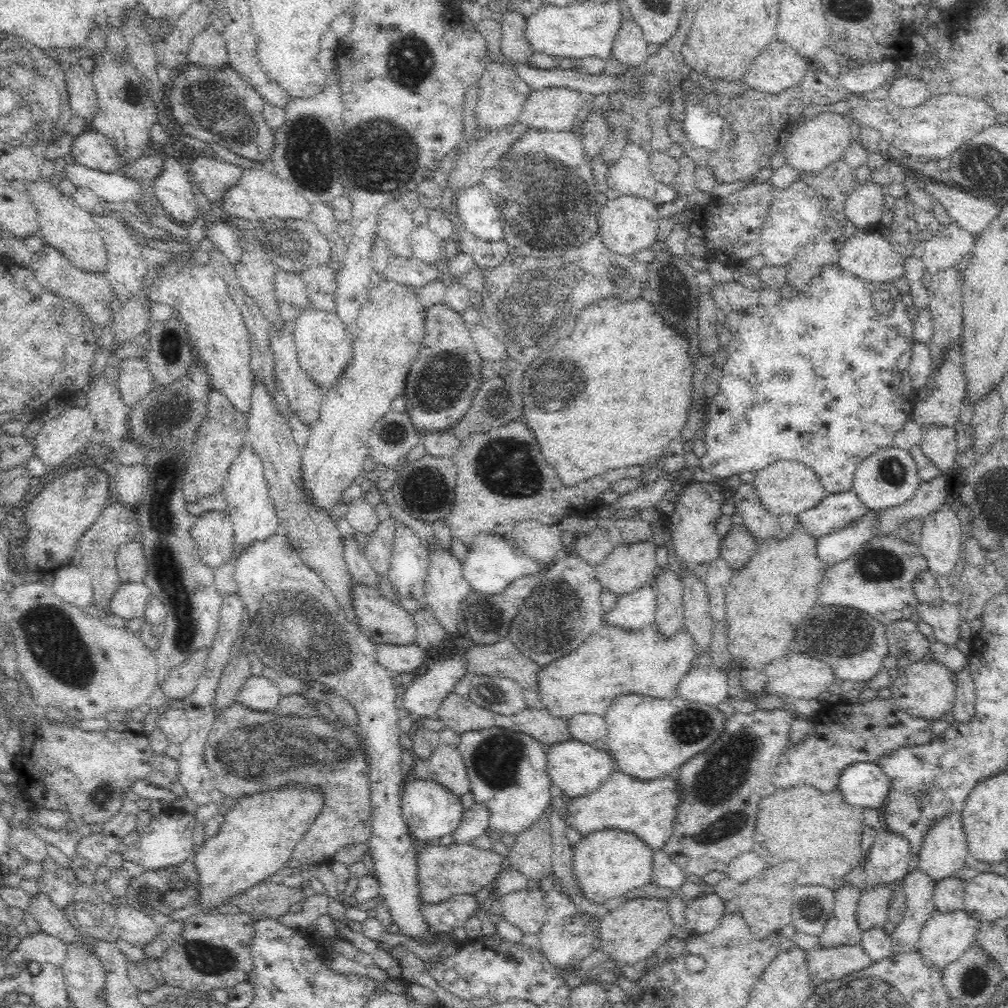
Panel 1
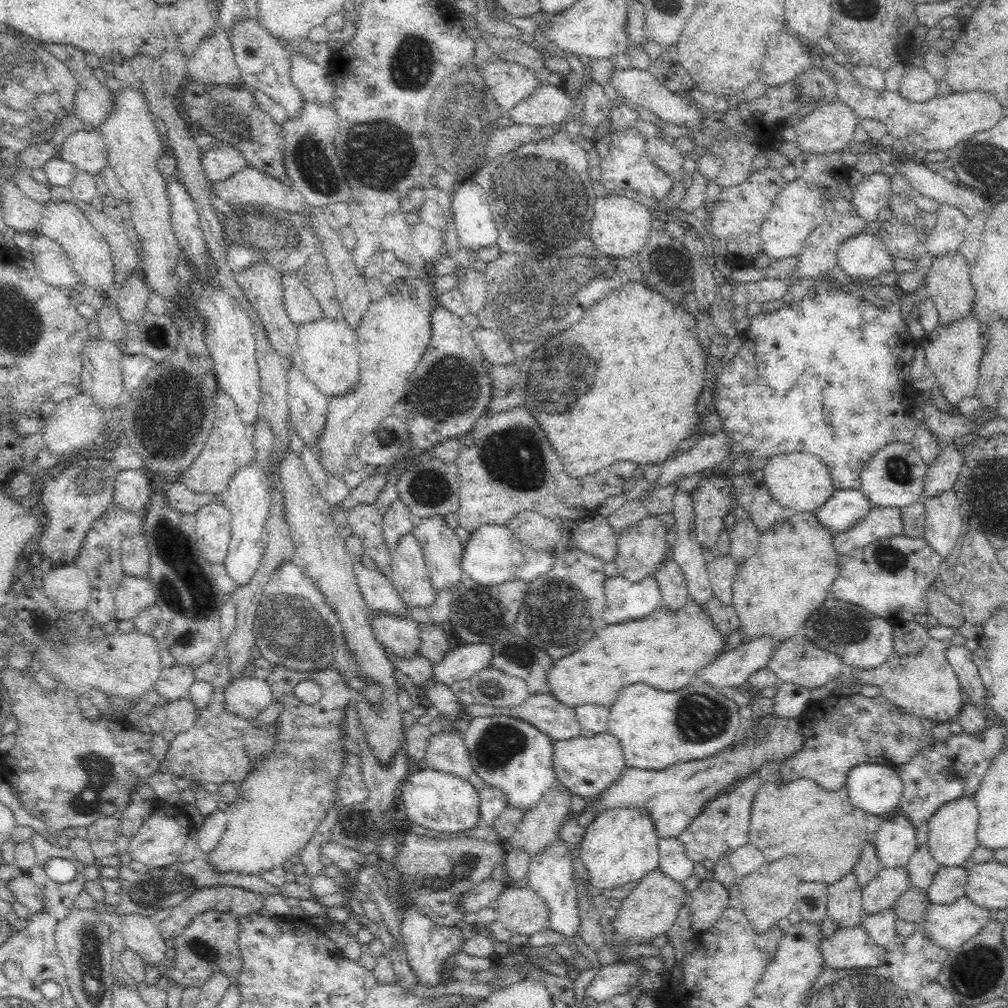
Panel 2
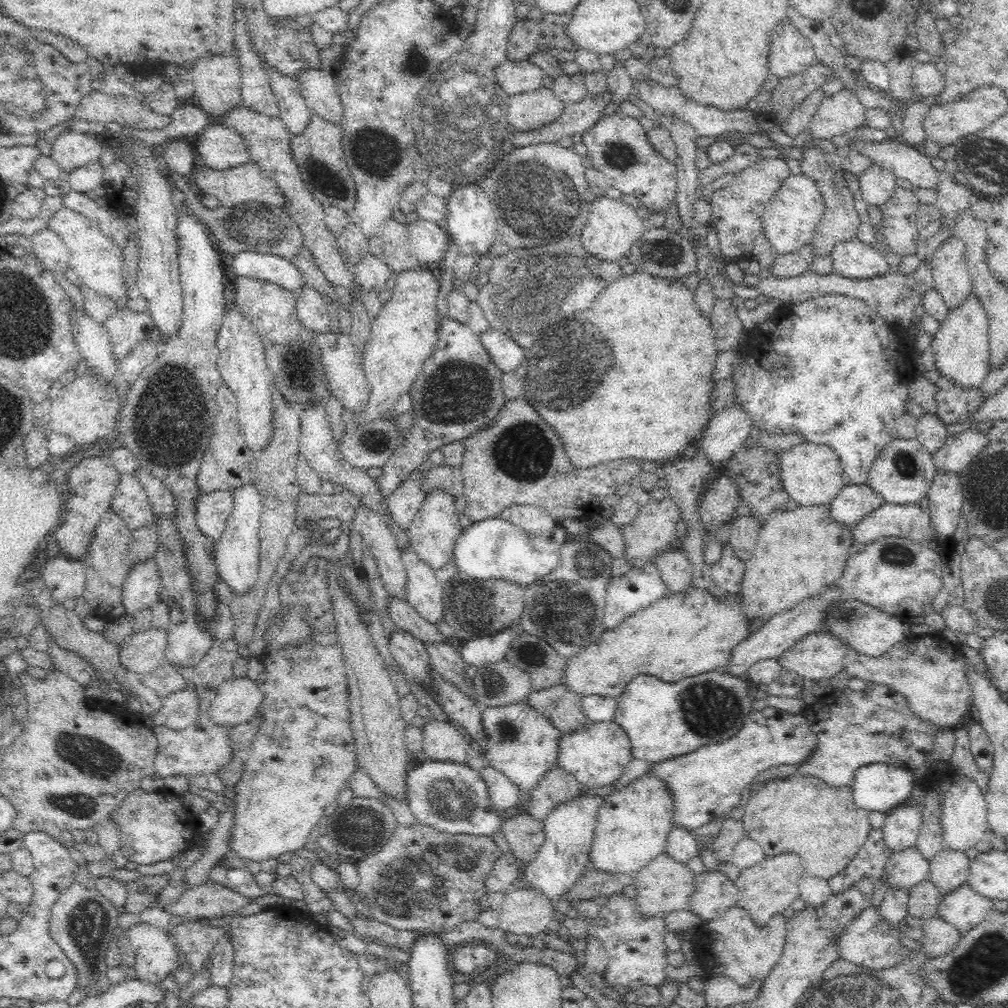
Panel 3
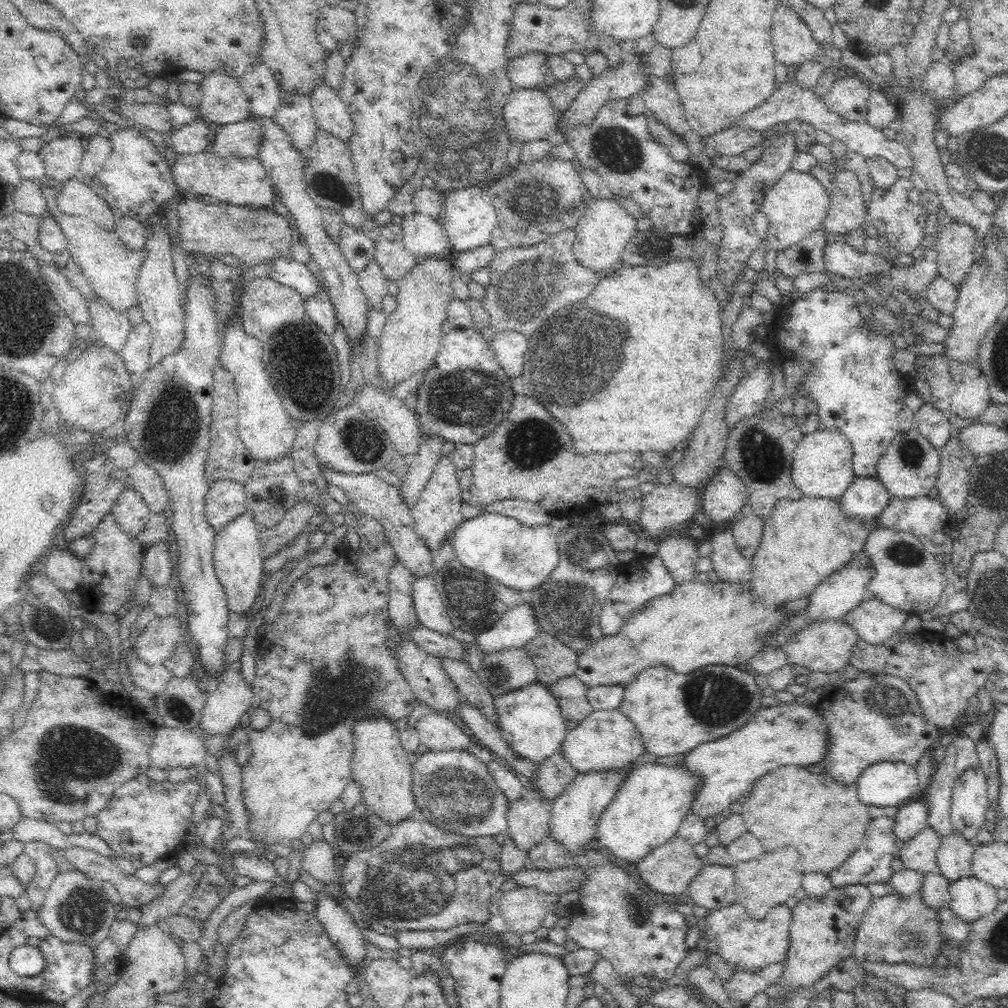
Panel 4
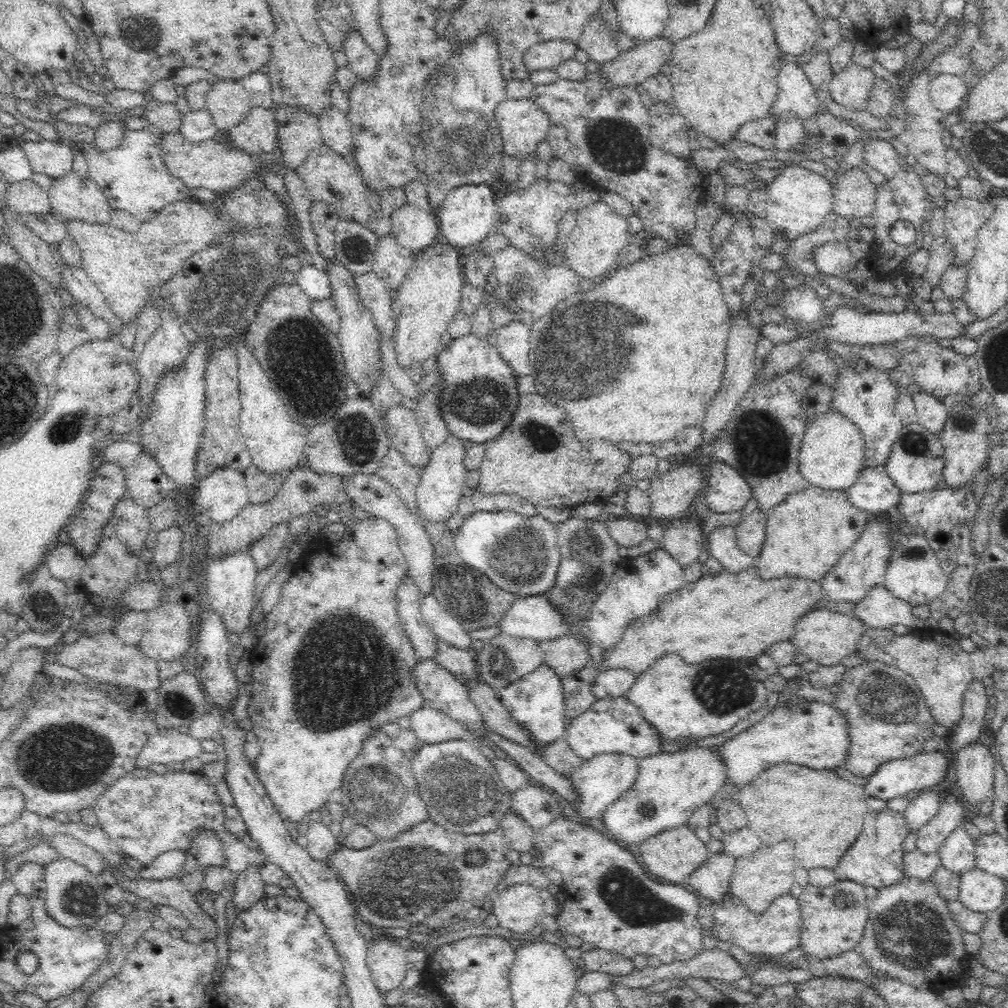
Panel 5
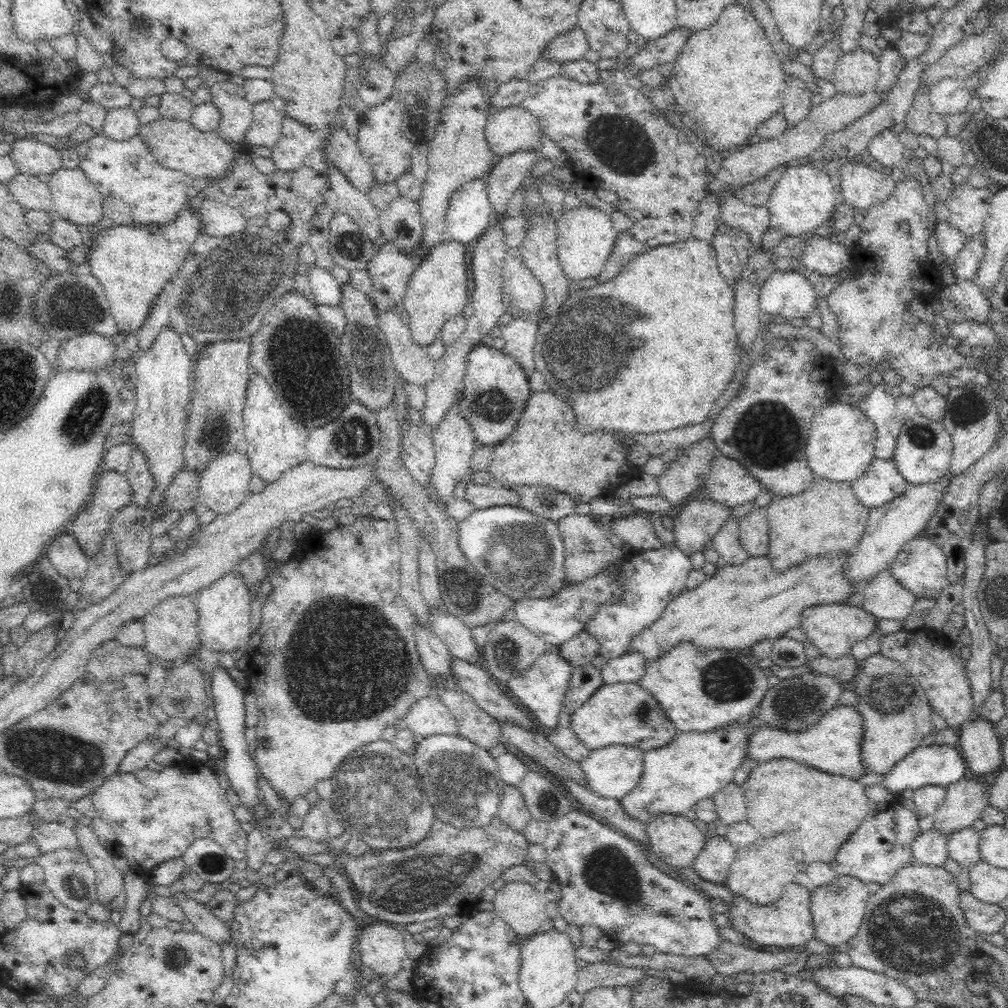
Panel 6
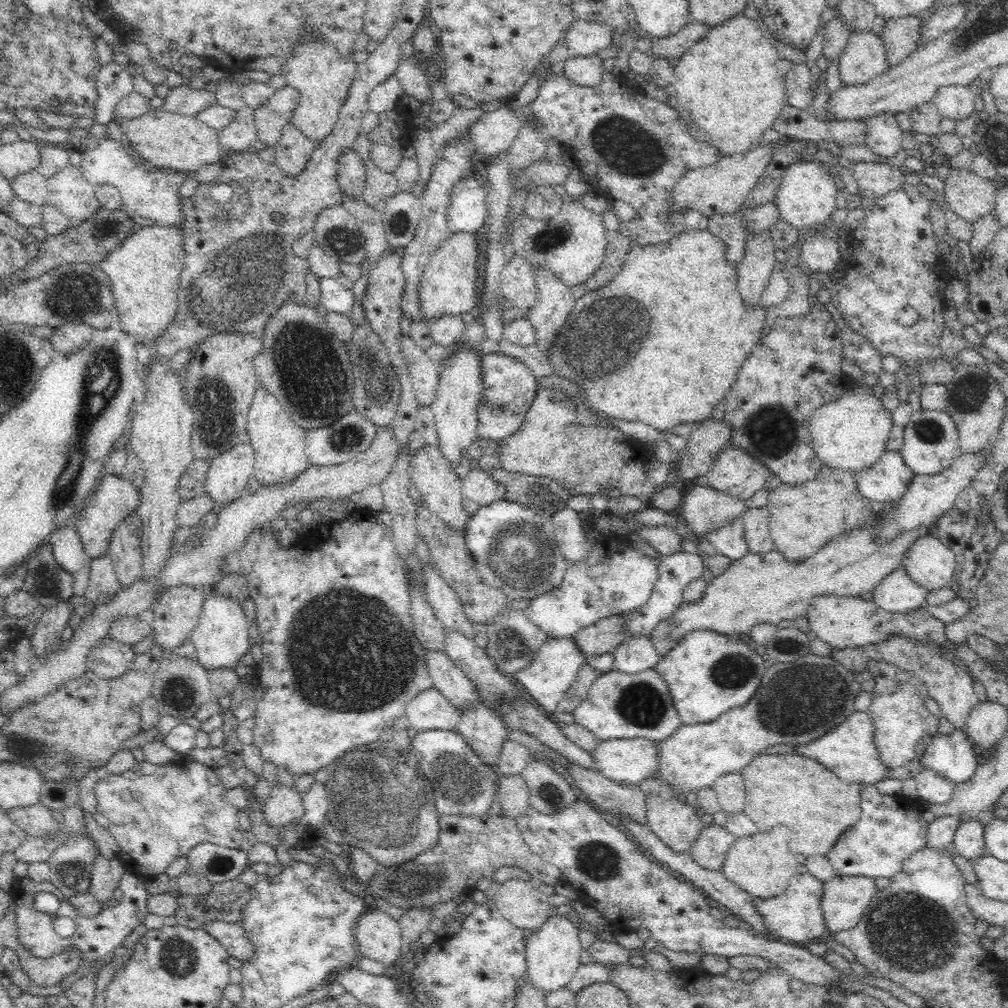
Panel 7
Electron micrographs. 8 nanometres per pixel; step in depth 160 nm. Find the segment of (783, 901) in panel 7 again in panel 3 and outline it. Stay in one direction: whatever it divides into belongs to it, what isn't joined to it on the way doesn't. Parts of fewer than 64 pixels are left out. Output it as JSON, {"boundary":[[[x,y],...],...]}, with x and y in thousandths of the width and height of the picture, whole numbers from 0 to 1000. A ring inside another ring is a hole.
{"boundary":[[[725,899],[716,909],[709,912],[696,915],[688,924],[689,928],[689,945],[690,951],[696,956],[698,963],[704,968],[718,968],[726,972],[728,976],[735,980],[742,980],[746,976],[750,976],[750,972],[757,972],[762,969],[766,960],[772,955],[772,952],[777,946],[779,937],[779,929],[781,911],[776,906],[766,909],[762,917],[757,920],[752,920],[747,916],[745,909],[741,903],[734,899]]]}

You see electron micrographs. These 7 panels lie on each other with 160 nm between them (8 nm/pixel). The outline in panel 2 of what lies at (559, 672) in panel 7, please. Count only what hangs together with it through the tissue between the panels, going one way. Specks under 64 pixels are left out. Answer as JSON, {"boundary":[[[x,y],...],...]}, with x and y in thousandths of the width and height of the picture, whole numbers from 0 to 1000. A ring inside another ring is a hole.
{"boundary":[[[500,709],[474,711],[465,716],[464,724],[459,729],[458,735],[464,746],[469,766],[479,774],[482,781],[492,781],[500,786],[502,801],[510,801],[522,806],[554,777],[548,760],[550,735],[540,726],[526,719],[524,715]]]}

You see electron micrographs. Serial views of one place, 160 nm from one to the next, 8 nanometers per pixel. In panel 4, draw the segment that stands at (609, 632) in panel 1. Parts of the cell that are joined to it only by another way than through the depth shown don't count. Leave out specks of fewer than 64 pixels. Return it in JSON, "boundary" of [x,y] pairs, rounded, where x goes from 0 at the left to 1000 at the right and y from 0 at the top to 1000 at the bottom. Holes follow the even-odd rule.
{"boundary":[[[694,572],[684,578],[671,580],[667,587],[643,597],[637,604],[628,606],[618,615],[618,621],[611,629],[603,629],[594,633],[573,648],[572,662],[569,671],[581,680],[589,683],[595,680],[621,681],[640,663],[657,661],[667,663],[673,669],[683,669],[690,663],[698,663],[702,659],[713,659],[725,662],[736,662],[748,649],[755,645],[752,633],[760,627],[768,625],[776,619],[776,613],[786,611],[773,605],[764,596],[750,595],[744,591],[744,577],[726,579],[713,575],[703,579]]]}

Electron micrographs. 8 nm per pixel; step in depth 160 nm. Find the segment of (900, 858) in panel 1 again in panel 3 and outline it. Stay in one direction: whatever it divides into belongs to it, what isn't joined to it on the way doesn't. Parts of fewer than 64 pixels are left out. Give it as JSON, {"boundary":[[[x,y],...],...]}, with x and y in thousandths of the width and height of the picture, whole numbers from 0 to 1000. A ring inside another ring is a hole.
{"boundary":[[[891,800],[879,807],[875,825],[878,838],[885,845],[895,845],[907,840],[913,829],[916,816],[914,802],[909,800]]]}

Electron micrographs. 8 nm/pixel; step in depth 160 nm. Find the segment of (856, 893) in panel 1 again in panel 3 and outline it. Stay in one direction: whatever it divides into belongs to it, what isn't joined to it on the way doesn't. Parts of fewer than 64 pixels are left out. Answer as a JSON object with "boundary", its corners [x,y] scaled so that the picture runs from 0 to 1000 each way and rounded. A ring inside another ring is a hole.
{"boundary":[[[864,822],[859,835],[843,857],[840,857],[840,860],[831,868],[821,873],[824,887],[832,888],[839,885],[847,876],[851,876],[859,869],[872,873],[885,846],[878,838],[875,822]]]}

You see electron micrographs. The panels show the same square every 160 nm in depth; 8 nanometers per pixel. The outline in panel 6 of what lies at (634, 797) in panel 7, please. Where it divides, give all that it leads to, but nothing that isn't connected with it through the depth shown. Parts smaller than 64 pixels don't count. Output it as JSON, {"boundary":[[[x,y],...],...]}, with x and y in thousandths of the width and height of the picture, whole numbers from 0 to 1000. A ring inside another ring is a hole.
{"boundary":[[[494,715],[498,734],[505,739],[510,739],[528,754],[534,754],[535,758],[553,770],[566,772],[579,779],[579,765],[574,757],[563,753],[556,744],[553,744],[544,735],[541,726],[526,724],[511,716]]]}

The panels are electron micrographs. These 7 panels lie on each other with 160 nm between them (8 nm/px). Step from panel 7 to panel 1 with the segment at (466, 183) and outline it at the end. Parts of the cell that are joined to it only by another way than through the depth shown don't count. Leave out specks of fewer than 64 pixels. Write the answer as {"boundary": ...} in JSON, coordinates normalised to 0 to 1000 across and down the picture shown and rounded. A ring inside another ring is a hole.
{"boundary":[[[477,181],[454,190],[450,205],[466,232],[484,240],[500,236],[494,207],[486,189]]]}

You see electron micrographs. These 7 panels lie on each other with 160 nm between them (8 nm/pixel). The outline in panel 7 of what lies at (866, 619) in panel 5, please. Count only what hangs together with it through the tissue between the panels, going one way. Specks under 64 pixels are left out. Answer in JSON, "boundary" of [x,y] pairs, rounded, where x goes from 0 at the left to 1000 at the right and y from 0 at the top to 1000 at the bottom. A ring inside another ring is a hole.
{"boundary":[[[889,563],[864,586],[865,597],[876,607],[908,606],[918,600],[920,585],[909,579],[897,563]]]}

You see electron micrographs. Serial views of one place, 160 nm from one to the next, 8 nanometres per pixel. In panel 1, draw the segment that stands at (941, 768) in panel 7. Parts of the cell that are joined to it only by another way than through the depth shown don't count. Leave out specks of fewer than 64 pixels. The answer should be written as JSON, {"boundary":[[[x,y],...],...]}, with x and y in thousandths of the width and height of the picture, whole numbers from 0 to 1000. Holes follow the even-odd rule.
{"boundary":[[[847,757],[834,766],[830,782],[841,798],[874,804],[883,777],[869,757]]]}

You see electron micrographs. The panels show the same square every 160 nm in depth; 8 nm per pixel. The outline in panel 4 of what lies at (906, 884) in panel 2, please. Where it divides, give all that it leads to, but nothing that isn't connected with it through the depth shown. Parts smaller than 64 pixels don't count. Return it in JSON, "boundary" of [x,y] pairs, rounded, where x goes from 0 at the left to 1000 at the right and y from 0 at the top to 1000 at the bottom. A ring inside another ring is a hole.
{"boundary":[[[920,819],[895,837],[890,851],[894,853],[897,862],[902,864],[913,865],[915,868],[931,866],[929,844],[933,836],[933,828]]]}

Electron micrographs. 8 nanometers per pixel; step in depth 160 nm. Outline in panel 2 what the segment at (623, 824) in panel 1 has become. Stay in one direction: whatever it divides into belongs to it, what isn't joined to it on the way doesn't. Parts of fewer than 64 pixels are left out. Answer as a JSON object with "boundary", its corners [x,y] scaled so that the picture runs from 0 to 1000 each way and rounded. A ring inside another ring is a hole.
{"boundary":[[[768,711],[761,715],[761,724],[763,727],[759,730],[758,738],[730,740],[726,744],[722,742],[713,748],[671,757],[659,764],[646,765],[620,760],[613,774],[603,778],[603,782],[600,782],[595,790],[582,794],[584,801],[591,808],[590,812],[601,803],[639,803],[647,813],[651,830],[654,832],[672,830],[687,815],[690,806],[698,802],[700,794],[724,782],[724,778],[728,778],[730,772],[742,770],[760,756],[777,755],[780,750],[785,751],[786,748],[793,746],[798,739],[797,722],[793,713]]]}

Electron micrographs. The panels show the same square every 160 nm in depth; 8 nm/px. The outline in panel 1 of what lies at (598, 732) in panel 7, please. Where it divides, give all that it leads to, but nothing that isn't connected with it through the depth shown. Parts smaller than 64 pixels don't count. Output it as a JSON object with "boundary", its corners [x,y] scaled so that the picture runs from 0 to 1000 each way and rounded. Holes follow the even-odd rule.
{"boundary":[[[572,734],[551,737],[542,742],[542,762],[547,776],[557,782],[557,786],[566,792],[581,790],[589,786],[607,767],[607,756],[610,754],[597,744],[587,742]]]}

